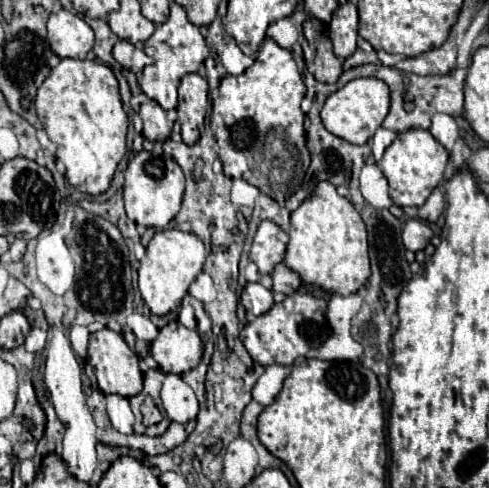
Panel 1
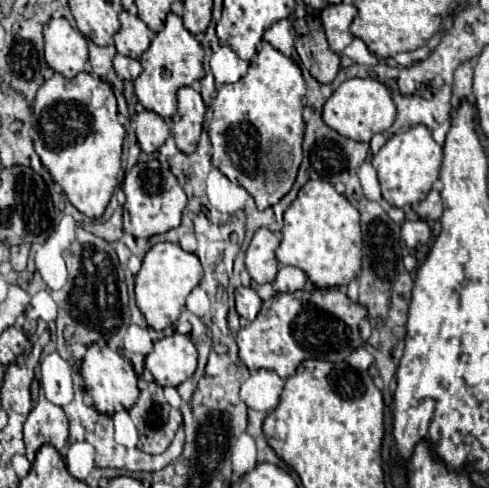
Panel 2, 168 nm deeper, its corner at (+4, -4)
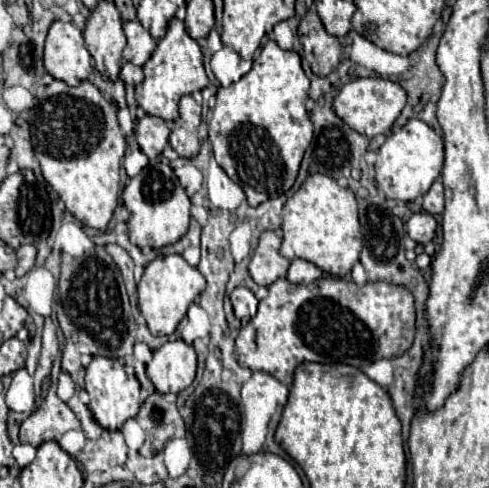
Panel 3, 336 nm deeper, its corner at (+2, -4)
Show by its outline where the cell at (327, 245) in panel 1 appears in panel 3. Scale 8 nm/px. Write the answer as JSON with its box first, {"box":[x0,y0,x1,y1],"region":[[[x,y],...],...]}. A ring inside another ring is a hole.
{"box":[281,174,361,278],"region":[[[311,174],[301,188],[283,206],[283,244],[281,256],[303,258],[317,264],[323,272],[345,278],[361,252],[361,226],[357,218],[357,200],[349,188],[341,188],[331,176]]]}

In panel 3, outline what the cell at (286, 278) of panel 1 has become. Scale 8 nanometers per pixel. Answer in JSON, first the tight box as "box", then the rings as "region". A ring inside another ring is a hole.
{"box":[287,258,323,284],"region":[[[301,258],[293,260],[289,266],[289,272],[287,272],[287,280],[295,282],[295,284],[309,284],[321,276],[323,276],[321,268],[317,268],[315,264],[311,264],[307,260],[301,260]]]}

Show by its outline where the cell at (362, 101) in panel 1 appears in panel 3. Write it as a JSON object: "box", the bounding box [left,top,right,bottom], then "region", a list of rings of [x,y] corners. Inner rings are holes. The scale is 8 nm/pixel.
{"box":[333,78,407,138],"region":[[[357,78],[347,82],[341,92],[337,94],[333,106],[337,116],[347,122],[351,128],[355,128],[359,134],[365,134],[367,138],[373,138],[381,132],[389,132],[397,116],[401,114],[403,106],[407,102],[407,92],[391,80],[383,78]]]}

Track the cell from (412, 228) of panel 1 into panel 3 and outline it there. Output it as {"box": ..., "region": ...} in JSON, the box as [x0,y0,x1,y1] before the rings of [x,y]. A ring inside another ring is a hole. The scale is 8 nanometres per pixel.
{"box":[407,212,437,244],"region":[[[417,212],[407,222],[407,234],[419,244],[431,242],[435,238],[435,230],[437,230],[437,220],[427,212]]]}

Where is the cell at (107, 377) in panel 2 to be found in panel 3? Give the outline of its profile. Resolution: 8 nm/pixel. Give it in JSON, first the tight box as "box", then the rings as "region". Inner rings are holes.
{"box":[85,356,141,430],"region":[[[95,356],[87,366],[85,390],[89,394],[89,410],[99,426],[105,430],[121,430],[129,418],[135,418],[141,406],[139,400],[139,382],[129,382],[129,376],[119,360]]]}

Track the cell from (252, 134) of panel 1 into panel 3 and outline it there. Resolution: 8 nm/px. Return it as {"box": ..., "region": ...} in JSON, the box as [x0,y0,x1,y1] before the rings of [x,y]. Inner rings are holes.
{"box":[209,40,313,206],"region":[[[273,40],[261,48],[259,58],[253,60],[253,68],[243,76],[243,80],[217,90],[213,120],[209,122],[209,140],[217,164],[243,188],[249,206],[259,206],[269,198],[277,198],[293,186],[305,148],[313,138],[313,122],[305,110],[307,92],[309,78],[301,68],[299,54],[295,50],[281,50]]]}

